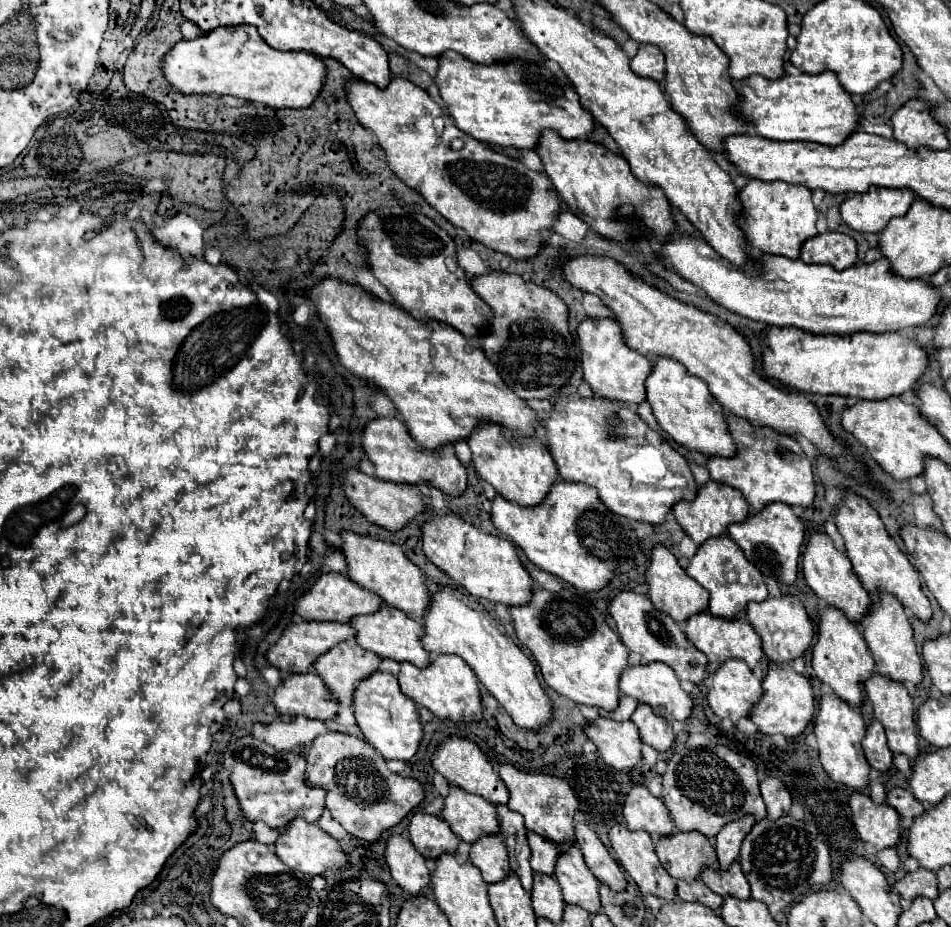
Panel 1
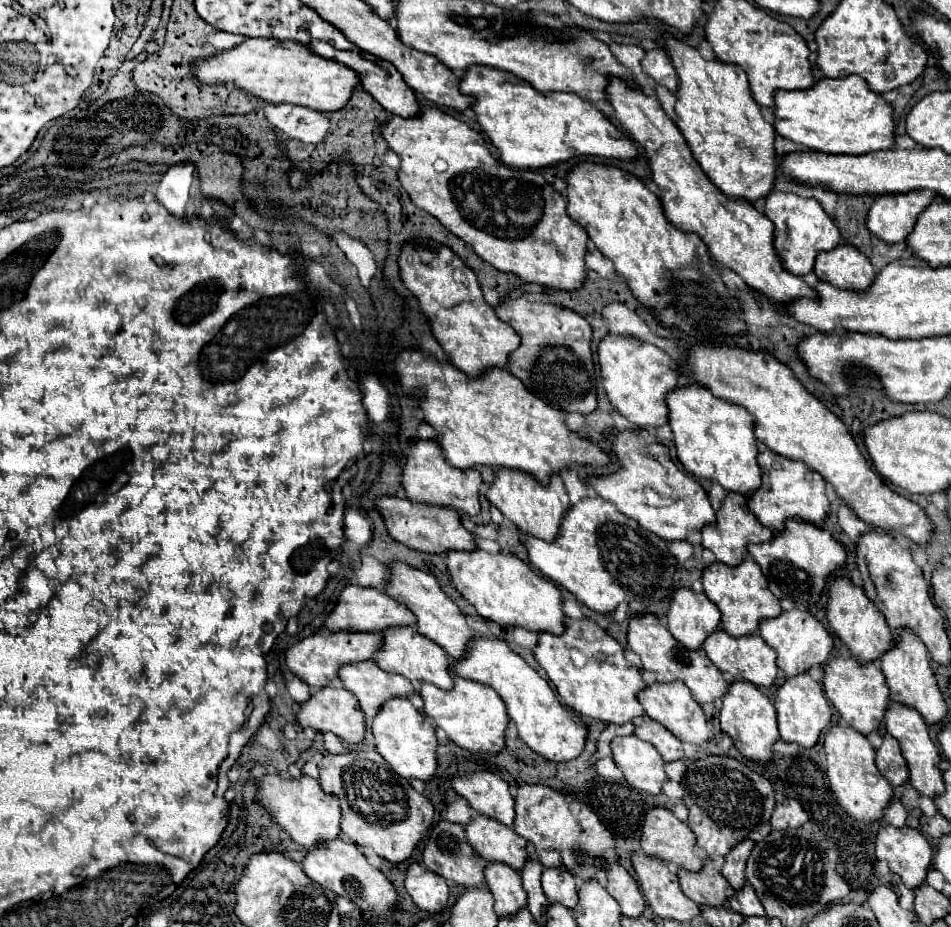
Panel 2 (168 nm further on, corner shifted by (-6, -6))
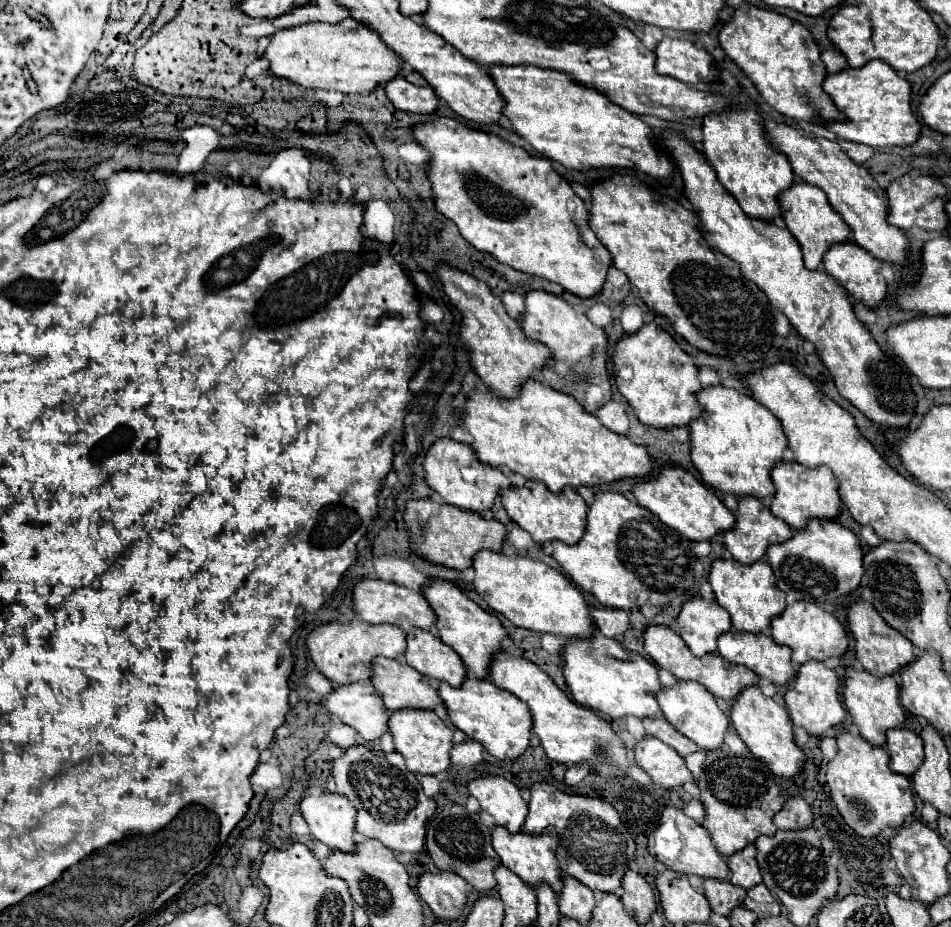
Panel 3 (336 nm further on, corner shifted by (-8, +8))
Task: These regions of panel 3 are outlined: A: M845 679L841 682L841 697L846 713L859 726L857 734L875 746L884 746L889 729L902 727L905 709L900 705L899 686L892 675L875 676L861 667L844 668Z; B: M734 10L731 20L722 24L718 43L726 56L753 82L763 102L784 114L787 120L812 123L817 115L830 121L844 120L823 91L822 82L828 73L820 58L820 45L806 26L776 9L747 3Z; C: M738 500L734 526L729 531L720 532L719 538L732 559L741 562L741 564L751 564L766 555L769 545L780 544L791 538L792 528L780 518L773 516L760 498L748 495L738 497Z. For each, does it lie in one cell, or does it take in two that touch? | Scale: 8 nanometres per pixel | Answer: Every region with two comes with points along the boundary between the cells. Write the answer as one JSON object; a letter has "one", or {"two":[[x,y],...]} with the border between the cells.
{"A":"one","B":"one","C":"one"}

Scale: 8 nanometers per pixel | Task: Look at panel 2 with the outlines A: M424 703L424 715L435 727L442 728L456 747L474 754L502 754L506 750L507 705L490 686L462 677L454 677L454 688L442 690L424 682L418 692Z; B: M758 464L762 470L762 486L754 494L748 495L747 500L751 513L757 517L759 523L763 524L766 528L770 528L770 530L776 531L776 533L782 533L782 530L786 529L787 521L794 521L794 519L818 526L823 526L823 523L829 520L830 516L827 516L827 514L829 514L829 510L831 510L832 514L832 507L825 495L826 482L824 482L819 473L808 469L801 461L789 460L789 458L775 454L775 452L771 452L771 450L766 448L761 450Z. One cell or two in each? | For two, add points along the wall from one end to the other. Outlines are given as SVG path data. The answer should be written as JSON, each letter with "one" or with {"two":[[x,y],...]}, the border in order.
{"A":"one","B":"one"}

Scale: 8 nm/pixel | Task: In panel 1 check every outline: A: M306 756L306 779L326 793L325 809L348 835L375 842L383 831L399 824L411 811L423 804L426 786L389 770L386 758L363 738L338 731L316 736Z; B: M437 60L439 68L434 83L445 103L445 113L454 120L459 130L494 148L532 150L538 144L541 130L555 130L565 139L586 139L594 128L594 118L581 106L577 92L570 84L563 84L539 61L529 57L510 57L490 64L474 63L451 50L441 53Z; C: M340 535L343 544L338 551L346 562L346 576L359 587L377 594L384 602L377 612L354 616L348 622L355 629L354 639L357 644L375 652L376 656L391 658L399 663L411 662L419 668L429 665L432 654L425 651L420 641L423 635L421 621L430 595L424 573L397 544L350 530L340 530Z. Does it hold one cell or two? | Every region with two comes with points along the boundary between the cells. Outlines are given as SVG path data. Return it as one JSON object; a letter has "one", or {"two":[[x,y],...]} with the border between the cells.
{"A":"one","B":"one","C":{"two":[[384,603],[399,607],[420,622]]}}

